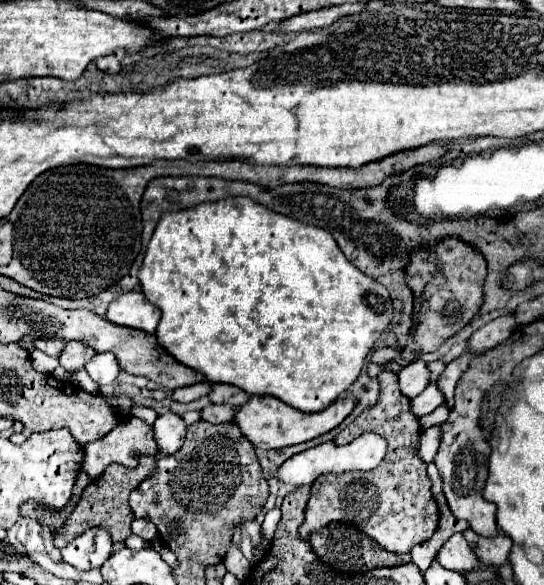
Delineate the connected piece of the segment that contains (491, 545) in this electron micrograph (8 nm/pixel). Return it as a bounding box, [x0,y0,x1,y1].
[463,529,511,567]

